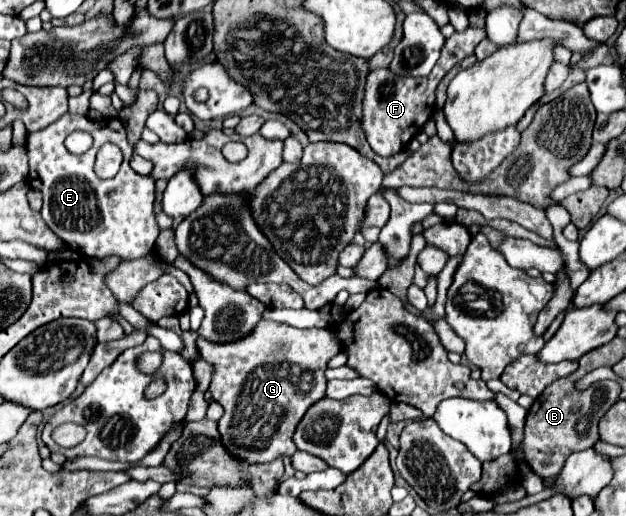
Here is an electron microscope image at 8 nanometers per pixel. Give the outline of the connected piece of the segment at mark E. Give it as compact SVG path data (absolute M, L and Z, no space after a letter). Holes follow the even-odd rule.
M64 115L64 117L56 119L52 125L48 125L46 129L30 133L28 141L26 141L26 149L28 149L28 159L30 159L30 175L28 175L30 187L40 191L44 197L44 205L40 211L42 219L62 241L66 241L68 247L72 247L78 253L94 253L96 257L116 255L122 261L134 261L134 259L146 257L154 249L154 241L158 237L158 225L156 225L154 211L152 211L154 179L138 175L128 165L128 161L132 157L132 147L126 141L126 129L120 119L102 117L100 121L88 121L88 117L82 117L82 115ZM76 129L88 131L94 139L92 147L82 155L74 155L64 147L64 139ZM104 143L114 143L124 153L124 163L120 167L120 173L114 179L106 179L106 181L98 179L94 173L94 159L96 159L98 149Z

